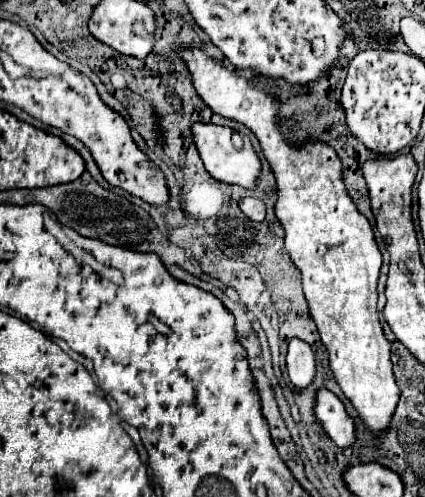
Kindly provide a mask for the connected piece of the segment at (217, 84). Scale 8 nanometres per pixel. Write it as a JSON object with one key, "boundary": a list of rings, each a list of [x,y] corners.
{"boundary":[[[183,50],[181,58],[193,74],[195,90],[205,100],[205,104],[213,112],[245,124],[259,138],[263,154],[277,178],[279,198],[275,204],[275,214],[285,228],[285,248],[293,264],[301,270],[309,312],[317,324],[321,342],[329,352],[329,366],[333,370],[333,376],[339,382],[343,394],[359,412],[361,420],[373,432],[381,432],[383,428],[387,428],[395,410],[395,402],[399,400],[399,388],[395,384],[393,366],[389,360],[389,342],[381,330],[377,316],[377,278],[381,270],[381,252],[377,248],[369,220],[355,208],[343,186],[337,154],[321,142],[309,142],[303,148],[297,148],[287,132],[277,128],[277,104],[273,102],[273,98],[269,94],[263,94],[263,90],[255,90],[245,78],[227,72],[221,62],[215,62],[199,50]]]}

